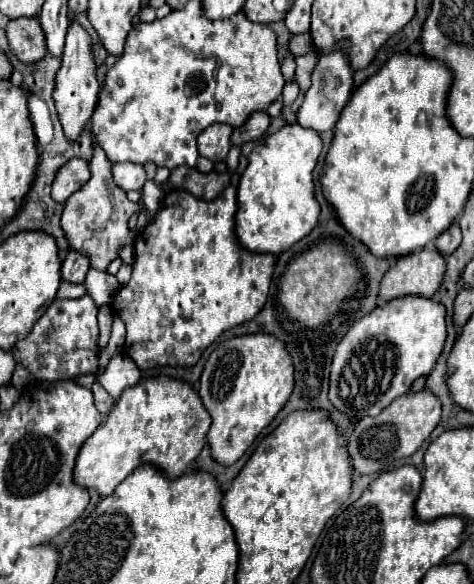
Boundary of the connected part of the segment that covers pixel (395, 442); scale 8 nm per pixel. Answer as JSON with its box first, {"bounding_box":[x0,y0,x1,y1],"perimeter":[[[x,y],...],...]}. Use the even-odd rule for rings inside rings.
{"bounding_box":[348,390,442,474],"perimeter":[[[420,390],[416,394],[396,398],[396,402],[388,404],[376,418],[362,418],[348,440],[354,470],[360,474],[372,474],[382,470],[388,462],[412,456],[436,428],[440,412],[442,404],[438,396],[430,390]]]}

